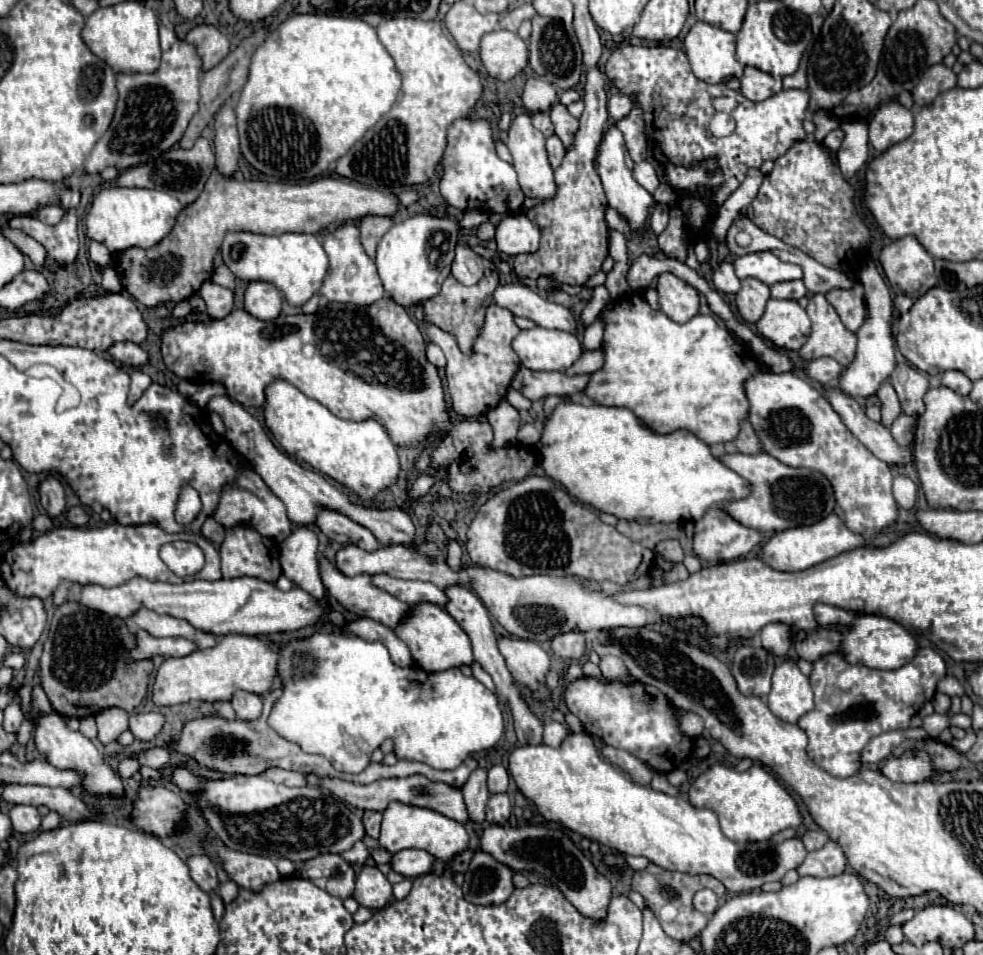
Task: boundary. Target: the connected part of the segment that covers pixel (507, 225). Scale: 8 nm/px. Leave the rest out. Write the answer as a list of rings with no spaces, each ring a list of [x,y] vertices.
[[[524,214],[506,216],[496,226],[498,252],[506,256],[516,256],[522,252],[536,252],[540,248],[540,226],[528,220]]]

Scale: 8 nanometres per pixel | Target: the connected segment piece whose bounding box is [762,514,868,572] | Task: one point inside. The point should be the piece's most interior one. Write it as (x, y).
(798, 548)

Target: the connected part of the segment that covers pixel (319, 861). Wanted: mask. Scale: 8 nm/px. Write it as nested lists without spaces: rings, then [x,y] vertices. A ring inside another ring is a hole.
[[[338,854],[316,856],[302,868],[302,878],[318,884],[322,890],[336,898],[348,898],[354,892],[354,870]]]

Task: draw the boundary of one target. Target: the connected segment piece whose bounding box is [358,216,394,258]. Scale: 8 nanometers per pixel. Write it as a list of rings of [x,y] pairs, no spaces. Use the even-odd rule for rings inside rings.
[[[368,216],[358,224],[362,248],[370,258],[374,258],[374,252],[376,252],[376,246],[380,242],[380,238],[388,232],[388,228],[392,224],[394,222],[390,218],[380,218],[380,216]]]

